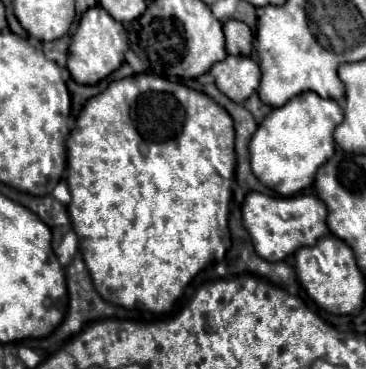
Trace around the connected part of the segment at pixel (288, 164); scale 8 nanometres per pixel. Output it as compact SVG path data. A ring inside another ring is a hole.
M307 91L283 107L273 109L259 125L249 143L251 169L255 177L279 195L293 195L309 187L323 161L335 153L333 131L343 121L343 111L333 99L321 99L317 93Z

